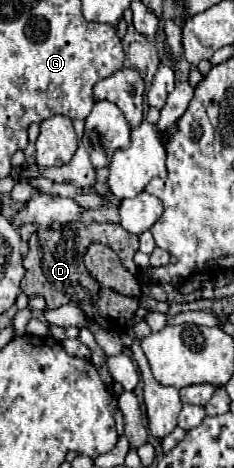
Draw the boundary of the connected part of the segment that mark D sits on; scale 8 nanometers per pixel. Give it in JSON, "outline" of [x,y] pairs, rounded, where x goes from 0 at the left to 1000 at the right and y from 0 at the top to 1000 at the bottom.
{"outline":[[[380,479],[355,491],[167,491],[124,504],[124,538],[98,556],[115,585],[90,598],[90,620],[115,632],[184,632],[201,641],[201,658],[252,658],[269,650],[321,650],[338,654],[363,675],[423,692],[432,701],[483,705],[483,709],[526,709],[526,701],[551,692],[568,679],[577,662],[594,658],[594,641],[509,632],[500,624],[466,615],[432,615],[363,577],[355,568],[355,547],[380,521],[397,517],[440,517],[474,534],[517,547],[517,564],[543,577],[585,577],[568,547],[577,534],[594,534],[594,509],[577,500],[551,500],[543,491],[517,487],[517,479]]]}

